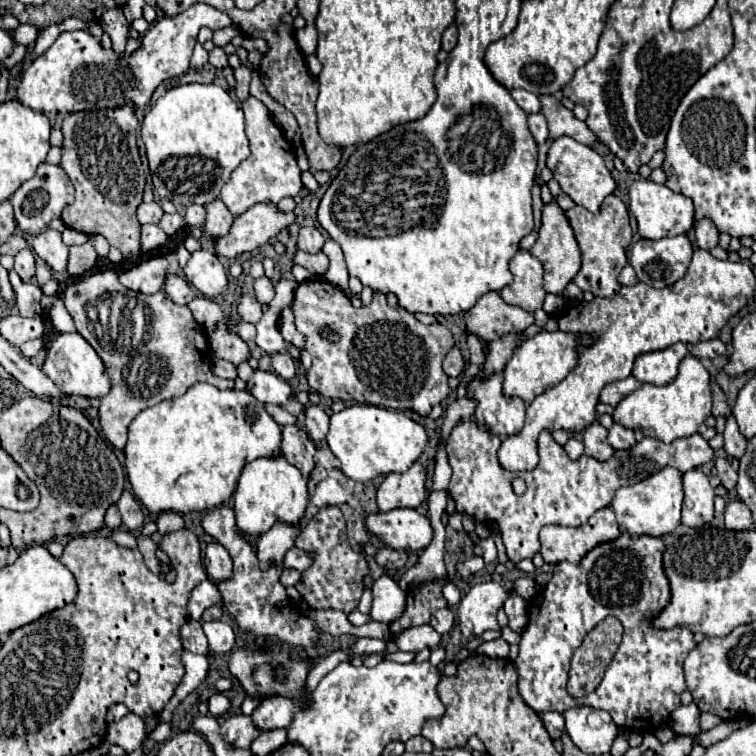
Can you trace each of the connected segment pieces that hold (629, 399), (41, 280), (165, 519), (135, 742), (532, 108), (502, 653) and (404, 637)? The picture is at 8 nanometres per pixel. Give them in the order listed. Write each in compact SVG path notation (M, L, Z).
M685 356L679 364L679 374L673 384L653 386L643 384L633 394L625 396L613 412L613 420L625 428L639 428L645 436L657 438L661 442L673 442L677 438L691 436L699 430L705 418L711 414L711 392L709 392L709 372L695 356Z
M39 258L36 259L36 280L39 286L44 285L51 279L51 269Z
M177 512L159 514L159 518L157 518L157 532L159 534L169 534L169 532L175 532L175 530L181 530L181 528L183 528L181 514L177 514Z
M133 712L123 716L119 722L109 724L109 730L107 730L107 740L113 744L119 744L125 752L137 750L145 738L147 738L145 722L141 716Z
M511 90L513 100L523 108L525 114L533 114L541 111L541 102L535 94L527 90Z
M497 638L497 640L491 640L491 642L483 642L475 648L477 654L485 654L489 658L507 658L509 654L509 644L503 640L503 638Z
M425 624L425 626L417 626L417 628L409 628L409 630L401 632L401 634L395 638L395 644L397 644L397 648L403 650L403 652L413 652L413 654L417 654L417 652L421 652L423 648L429 648L429 650L437 648L437 646L441 644L441 634L439 634L433 626Z

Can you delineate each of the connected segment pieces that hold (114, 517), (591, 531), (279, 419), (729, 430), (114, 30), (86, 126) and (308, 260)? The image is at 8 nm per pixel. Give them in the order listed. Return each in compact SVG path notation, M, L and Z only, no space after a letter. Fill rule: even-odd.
M111 504L111 506L107 508L107 512L105 512L105 526L107 526L109 530L121 528L121 514L119 514L119 510L117 510L115 504Z
M601 508L597 510L585 524L581 526L545 526L541 530L541 554L549 564L557 562L579 562L589 550L603 542L611 542L619 536L619 526L613 510Z
M265 404L265 410L271 414L271 418L279 424L279 426L285 426L285 424L295 424L295 416L291 416L285 408L281 406L275 406L275 404Z
M733 414L727 416L727 424L725 424L725 432L723 432L723 438L725 438L725 450L729 456L733 458L741 458L741 454L745 452L745 446L747 446L747 440L743 438L743 434L739 432L739 426L733 418Z
M121 8L107 10L101 16L101 28L111 36L115 54L117 56L123 56L125 46L127 46L127 38L129 38L129 22L127 22L123 10Z
M123 104L117 108L105 108L105 110L83 110L83 112L73 112L63 120L63 158L61 158L61 168L67 172L75 186L75 202L67 206L61 214L65 226L81 230L89 236L101 234L109 240L111 246L119 248L125 258L135 258L137 252L141 250L141 240L139 240L139 230L141 224L137 222L135 210L141 204L143 188L145 188L145 170L137 152L137 128L139 122L133 114L133 106Z
M297 250L295 258L293 258L295 264L307 268L311 274L315 276L323 276L329 268L329 258L323 254L323 252L317 252L317 254L307 254L307 252L301 252Z

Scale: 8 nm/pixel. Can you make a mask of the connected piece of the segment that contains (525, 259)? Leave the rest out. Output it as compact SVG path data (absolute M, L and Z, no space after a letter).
M517 252L511 260L513 284L505 286L499 294L511 304L527 312L535 312L545 300L543 266L531 252Z

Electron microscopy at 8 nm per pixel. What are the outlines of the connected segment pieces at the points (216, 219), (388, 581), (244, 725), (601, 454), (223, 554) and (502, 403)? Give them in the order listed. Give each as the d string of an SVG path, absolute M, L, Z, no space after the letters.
M215 198L213 202L207 204L207 220L205 220L207 236L219 238L221 234L227 234L231 224L233 224L233 214L227 210L221 198Z
M381 576L371 586L373 592L373 606L371 606L371 620L389 624L393 618L401 616L401 610L405 610L405 592L399 588L399 584L391 576Z
M239 714L239 716L225 720L225 724L221 726L221 734L225 734L225 742L229 744L249 748L251 742L261 734L261 730L253 724L251 716Z
M599 422L585 428L583 444L585 456L591 456L595 460L609 460L613 456L613 448L607 444L607 428L603 428Z
M219 542L207 544L203 562L205 562L207 574L209 574L215 582L221 582L221 580L229 578L229 574L233 574L231 556L229 556L229 552L227 552Z
M481 374L477 378L471 380L469 384L469 390L467 390L467 396L471 398L477 398L477 410L475 410L475 420L479 426L485 426L487 430L491 430L493 434L501 436L501 438L507 438L507 436L513 436L513 434L519 434L523 424L525 424L525 402L521 398L505 398L503 392L501 392L501 382L503 382L503 374L493 374L491 378L483 378Z

